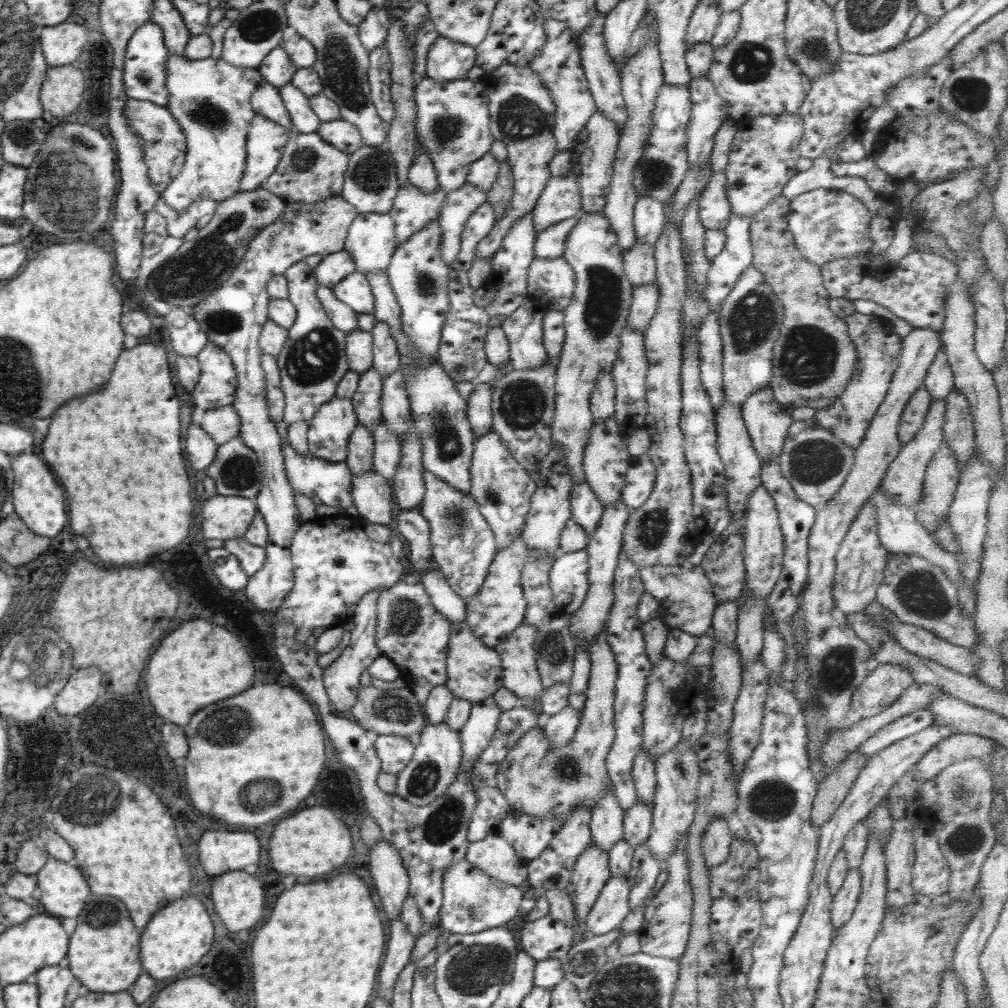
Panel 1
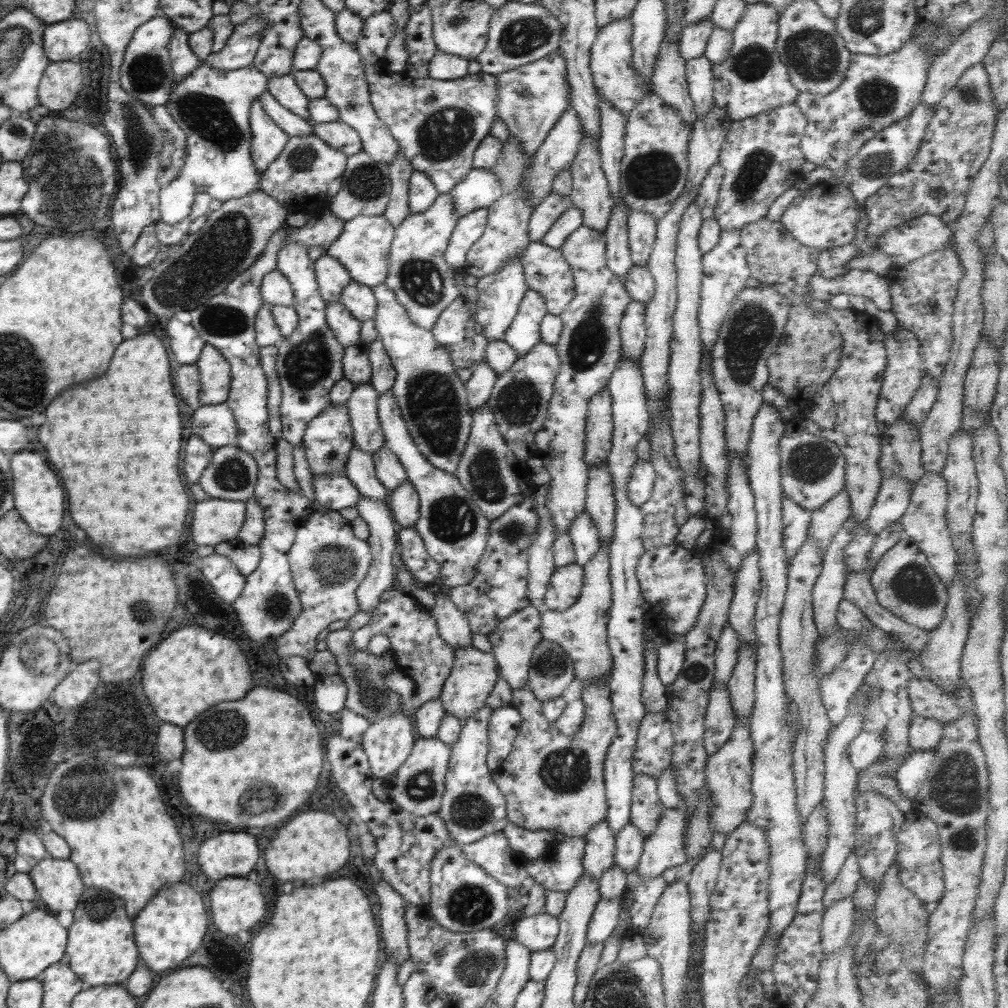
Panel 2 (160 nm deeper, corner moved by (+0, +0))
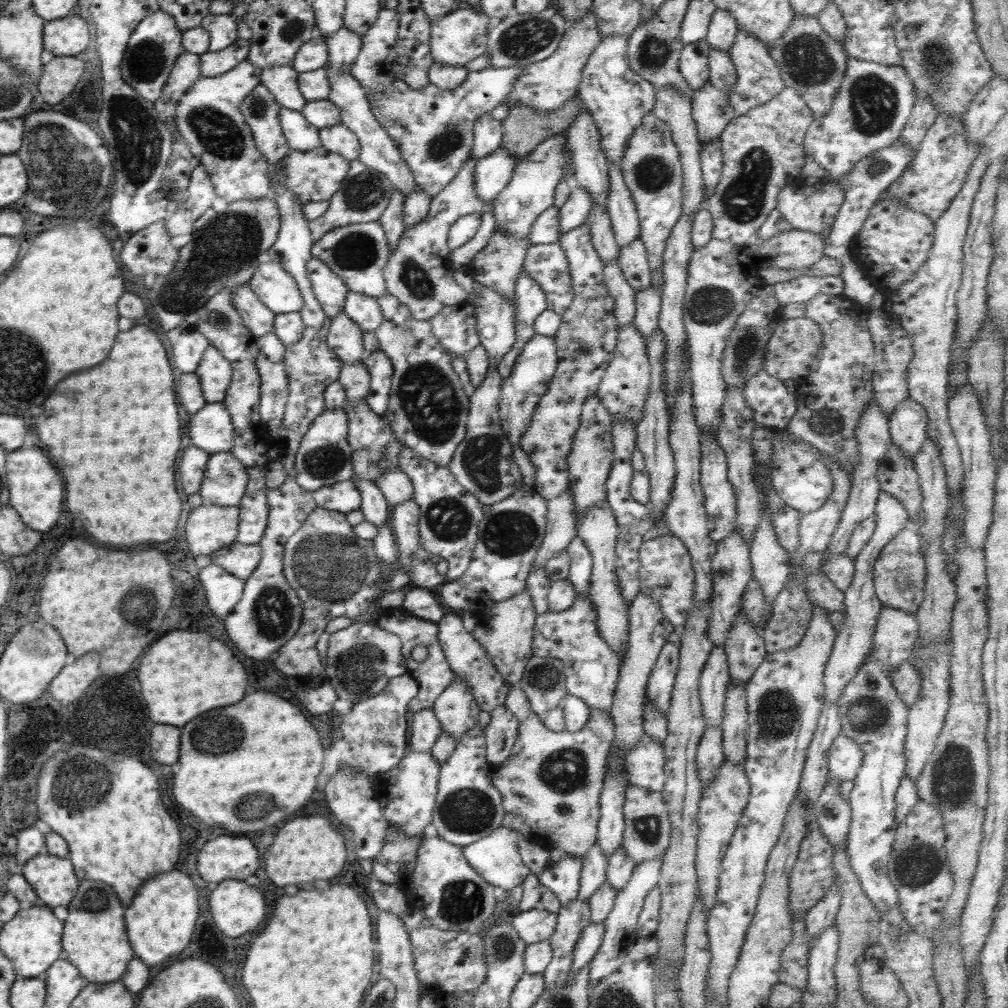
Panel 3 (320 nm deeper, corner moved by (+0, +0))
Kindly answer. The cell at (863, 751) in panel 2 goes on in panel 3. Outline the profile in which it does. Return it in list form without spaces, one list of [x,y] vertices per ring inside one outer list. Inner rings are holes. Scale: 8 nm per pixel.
[[[842,734],[834,740],[827,754],[828,780],[836,782],[854,780],[863,759],[863,750],[860,750],[860,747]]]

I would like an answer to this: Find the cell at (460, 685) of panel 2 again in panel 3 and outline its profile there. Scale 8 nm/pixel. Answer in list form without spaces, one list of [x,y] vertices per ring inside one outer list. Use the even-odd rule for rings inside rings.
[[[459,676],[442,691],[431,709],[438,717],[442,731],[456,739],[478,724],[481,711],[472,689]]]

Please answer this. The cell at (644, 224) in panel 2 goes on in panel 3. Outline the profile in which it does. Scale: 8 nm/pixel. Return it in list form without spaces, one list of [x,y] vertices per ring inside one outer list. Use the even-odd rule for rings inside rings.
[[[640,238],[620,249],[617,261],[626,282],[635,291],[651,286],[648,252],[646,251],[646,244]]]

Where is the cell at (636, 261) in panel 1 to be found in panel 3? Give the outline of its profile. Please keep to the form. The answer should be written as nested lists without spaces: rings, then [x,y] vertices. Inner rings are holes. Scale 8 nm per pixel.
[[[652,286],[641,288],[641,290],[636,290],[636,292],[633,323],[639,333],[648,341],[648,338],[653,336],[653,332],[659,329],[661,295]]]

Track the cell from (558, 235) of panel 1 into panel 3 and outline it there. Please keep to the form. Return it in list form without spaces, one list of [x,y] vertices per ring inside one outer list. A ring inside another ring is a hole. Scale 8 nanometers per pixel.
[[[572,186],[566,202],[559,208],[559,225],[561,226],[559,234],[582,226],[592,207],[592,198],[589,192],[583,188]]]

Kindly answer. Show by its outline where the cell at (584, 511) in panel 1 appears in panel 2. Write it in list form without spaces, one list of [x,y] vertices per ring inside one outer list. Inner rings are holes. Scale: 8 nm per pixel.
[[[584,510],[580,517],[572,522],[568,531],[575,552],[575,563],[584,568],[600,550],[598,529],[594,521],[590,519],[590,515]]]

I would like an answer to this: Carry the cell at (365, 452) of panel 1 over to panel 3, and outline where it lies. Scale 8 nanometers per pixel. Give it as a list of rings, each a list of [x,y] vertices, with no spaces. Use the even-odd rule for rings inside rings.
[[[358,479],[354,484],[361,494],[362,504],[359,510],[364,514],[364,519],[377,528],[389,523],[391,508],[378,486],[364,479]]]

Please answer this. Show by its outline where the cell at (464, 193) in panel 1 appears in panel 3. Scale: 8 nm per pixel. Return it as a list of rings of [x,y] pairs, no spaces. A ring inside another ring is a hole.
[[[502,146],[476,160],[474,173],[477,195],[491,203],[508,184],[517,160]]]

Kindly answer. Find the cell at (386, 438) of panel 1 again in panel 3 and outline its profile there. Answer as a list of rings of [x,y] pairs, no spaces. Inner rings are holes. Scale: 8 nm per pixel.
[[[398,466],[382,472],[382,475],[376,479],[375,484],[386,497],[390,508],[413,498],[412,482]]]

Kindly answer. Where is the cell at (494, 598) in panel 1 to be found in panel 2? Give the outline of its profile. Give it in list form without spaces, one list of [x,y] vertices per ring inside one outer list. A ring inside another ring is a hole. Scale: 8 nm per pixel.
[[[532,495],[513,504],[494,522],[489,522],[486,548],[475,568],[474,578],[462,586],[450,588],[450,600],[466,615],[471,632],[487,635],[498,623],[530,605],[528,549],[539,533],[538,514]]]

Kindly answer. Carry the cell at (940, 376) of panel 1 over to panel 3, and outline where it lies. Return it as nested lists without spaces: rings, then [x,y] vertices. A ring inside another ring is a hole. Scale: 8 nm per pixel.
[[[908,399],[900,403],[889,415],[889,433],[893,442],[906,457],[920,451],[926,434],[927,416],[923,406]]]

